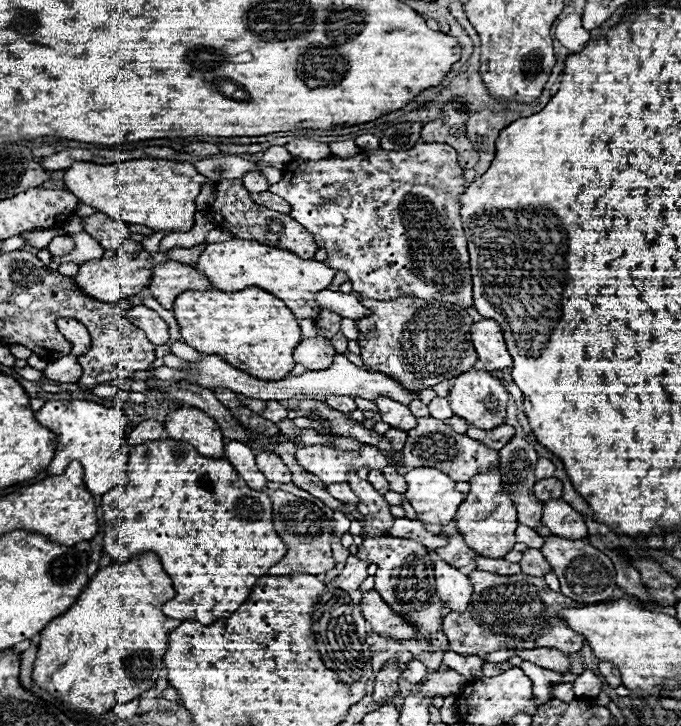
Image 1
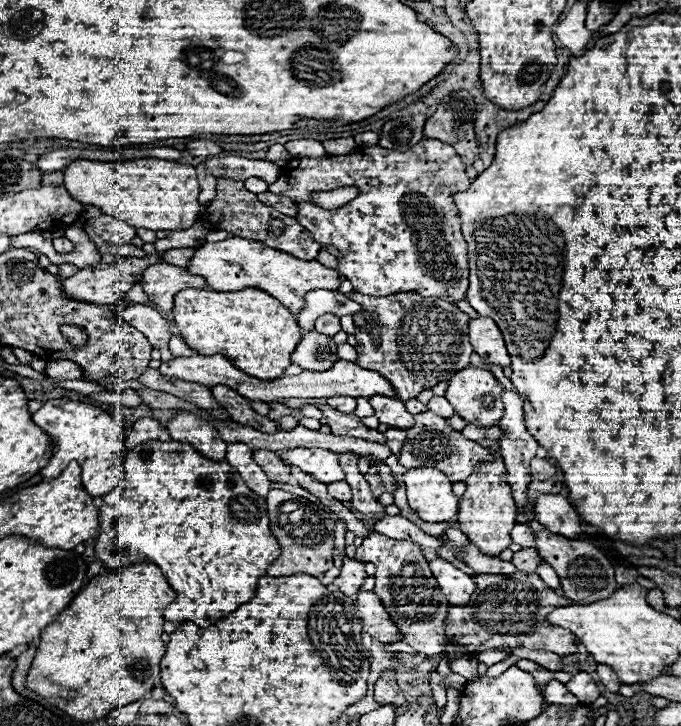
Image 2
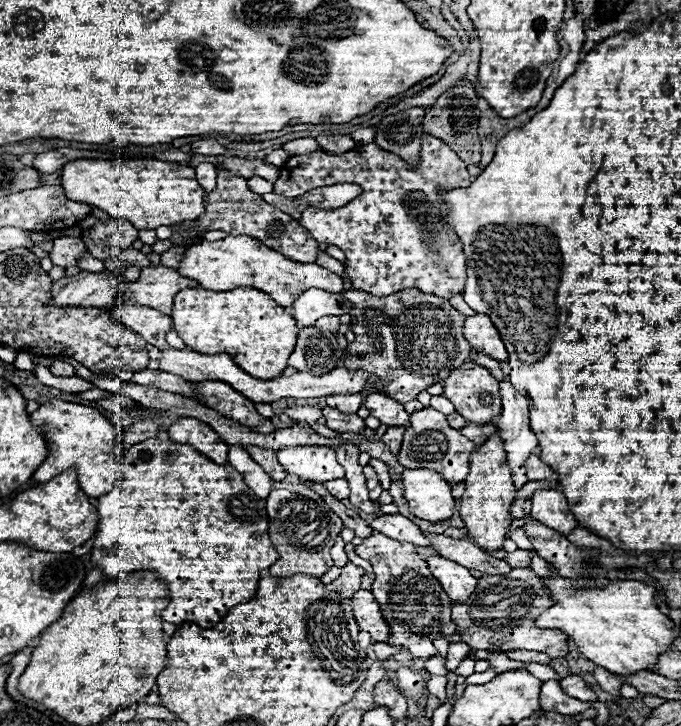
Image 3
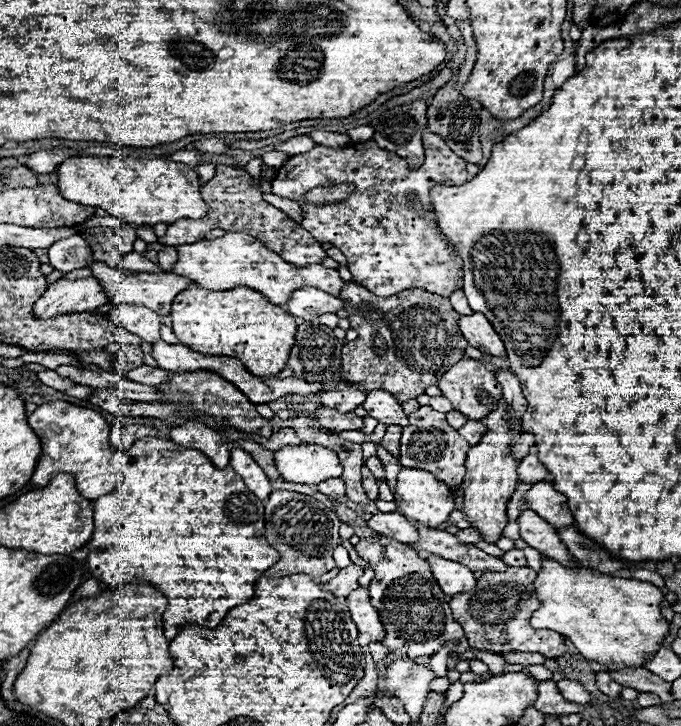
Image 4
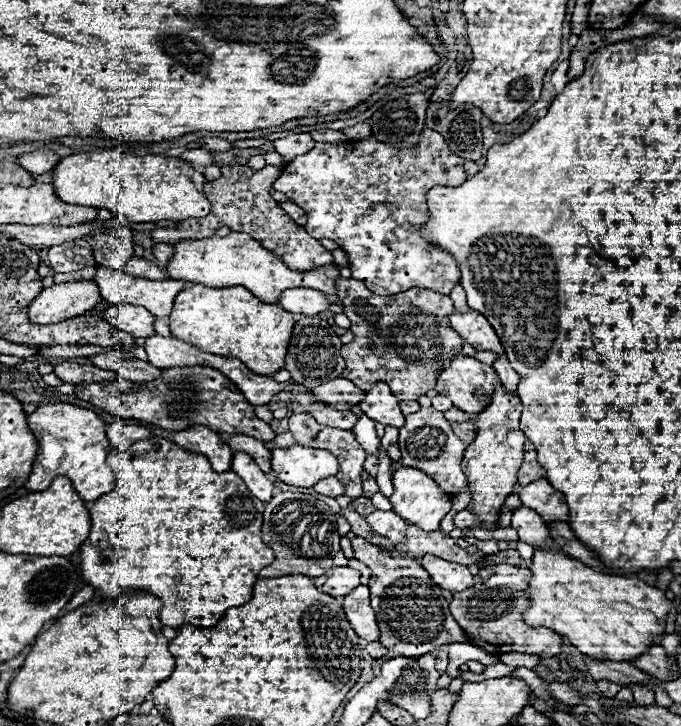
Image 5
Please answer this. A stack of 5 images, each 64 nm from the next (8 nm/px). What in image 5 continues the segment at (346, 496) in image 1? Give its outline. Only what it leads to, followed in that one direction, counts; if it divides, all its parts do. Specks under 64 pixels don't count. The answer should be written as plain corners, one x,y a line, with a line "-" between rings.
330,476
330,478
324,478
324,480
320,480
318,484
314,484
314,490
316,490
318,494
336,498
336,496
342,496
342,494
344,494
344,484
342,484
336,476

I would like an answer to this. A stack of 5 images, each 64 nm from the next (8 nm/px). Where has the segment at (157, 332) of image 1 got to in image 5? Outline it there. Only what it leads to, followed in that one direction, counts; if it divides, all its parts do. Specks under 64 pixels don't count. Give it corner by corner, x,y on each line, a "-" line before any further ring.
118,304
118,306
110,306
104,312
104,320
108,320
110,324
118,326
120,330
132,334
132,336
152,336
154,332
154,316
144,308
144,306
132,306
132,304

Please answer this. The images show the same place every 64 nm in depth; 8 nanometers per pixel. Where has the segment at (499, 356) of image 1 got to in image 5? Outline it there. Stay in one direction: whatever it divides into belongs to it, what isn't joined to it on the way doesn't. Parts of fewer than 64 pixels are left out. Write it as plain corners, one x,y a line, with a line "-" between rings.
470,310
466,314
454,312
450,316
450,324
464,338
464,342
472,344
476,350
490,350
496,354
504,352
500,338
496,336
494,328
480,312
474,312
474,310

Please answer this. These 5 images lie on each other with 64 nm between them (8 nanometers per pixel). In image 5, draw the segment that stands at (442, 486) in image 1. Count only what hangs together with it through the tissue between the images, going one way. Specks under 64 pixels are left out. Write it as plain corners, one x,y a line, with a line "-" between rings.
400,466
394,474
394,494
390,496
390,502
394,504
394,512
408,520
410,524
416,524
422,530
438,530
442,518
450,512
452,508
452,498
422,470
410,468
410,466

